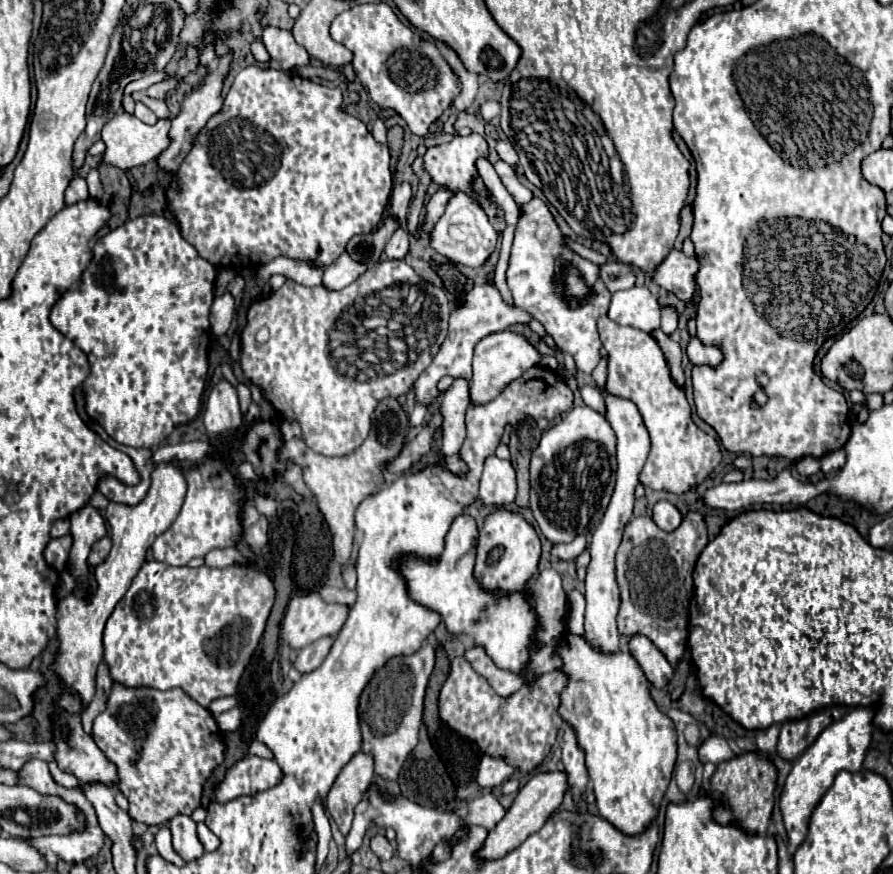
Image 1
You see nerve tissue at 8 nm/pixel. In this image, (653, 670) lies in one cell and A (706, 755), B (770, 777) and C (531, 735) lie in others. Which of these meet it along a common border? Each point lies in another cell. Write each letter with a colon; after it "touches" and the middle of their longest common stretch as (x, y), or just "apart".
A: apart
B: apart
C: apart

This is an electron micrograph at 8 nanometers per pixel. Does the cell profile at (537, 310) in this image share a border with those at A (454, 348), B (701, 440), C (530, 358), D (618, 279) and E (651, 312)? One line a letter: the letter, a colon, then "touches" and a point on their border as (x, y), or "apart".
A: touches (524, 310)
B: touches (597, 328)
C: apart
D: touches (602, 281)
E: touches (609, 303)

